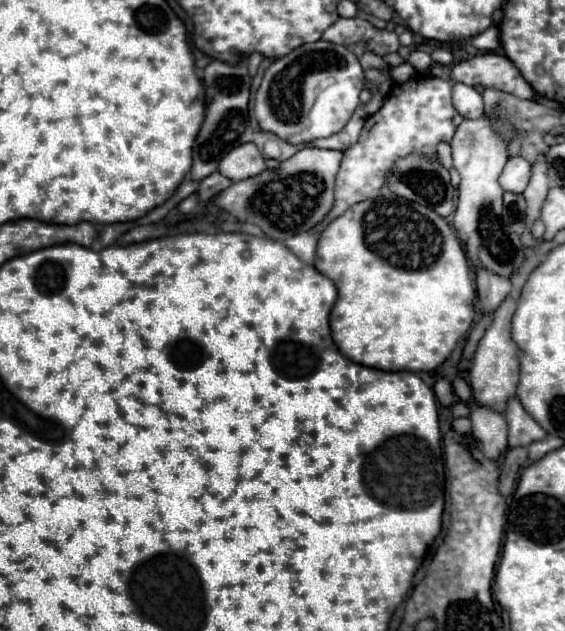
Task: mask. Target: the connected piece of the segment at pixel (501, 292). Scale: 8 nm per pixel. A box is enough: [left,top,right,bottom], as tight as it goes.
[476,266,510,312]

